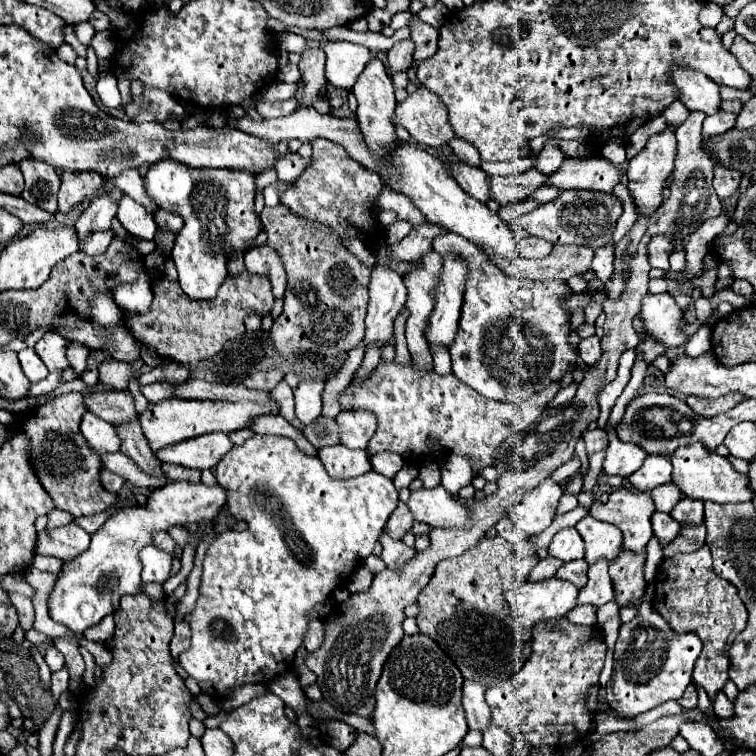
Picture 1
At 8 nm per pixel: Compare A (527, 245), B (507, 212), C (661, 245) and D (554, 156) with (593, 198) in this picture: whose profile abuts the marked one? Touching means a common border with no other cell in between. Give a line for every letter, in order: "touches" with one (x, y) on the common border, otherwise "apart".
A: touches (544, 238)
B: touches (528, 211)
C: apart
D: apart

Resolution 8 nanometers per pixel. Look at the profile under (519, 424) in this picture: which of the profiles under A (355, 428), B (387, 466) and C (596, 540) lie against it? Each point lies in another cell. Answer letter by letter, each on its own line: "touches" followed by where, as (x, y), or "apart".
A: touches (374, 418)
B: touches (393, 453)
C: apart

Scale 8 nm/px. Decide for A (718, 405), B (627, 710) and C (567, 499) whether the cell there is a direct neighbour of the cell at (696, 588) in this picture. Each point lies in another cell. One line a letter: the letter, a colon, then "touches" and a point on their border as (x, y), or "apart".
A: apart
B: touches (680, 631)
C: apart

